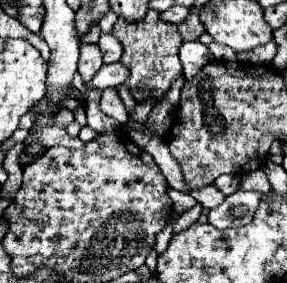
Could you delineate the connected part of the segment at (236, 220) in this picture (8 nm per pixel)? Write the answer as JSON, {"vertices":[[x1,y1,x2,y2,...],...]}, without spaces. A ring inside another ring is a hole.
{"vertices":[[234,192,224,200,224,204,216,206,208,214,208,222,214,224,216,228,234,228,234,226,244,226,252,222,256,210,260,208,262,200,268,196,262,192]]}

